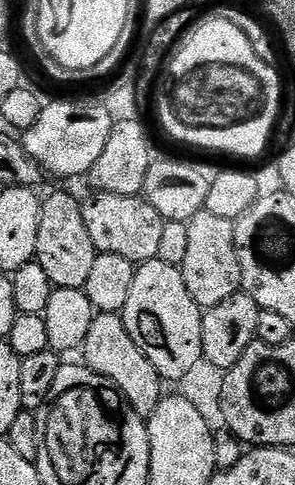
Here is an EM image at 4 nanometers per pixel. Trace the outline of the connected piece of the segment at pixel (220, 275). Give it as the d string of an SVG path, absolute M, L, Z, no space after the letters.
M204 208L186 224L190 231L188 250L186 259L179 265L182 279L186 279L186 291L190 291L201 310L218 307L218 303L226 303L226 299L242 289L242 267L238 267L238 251L234 247L234 222Z

